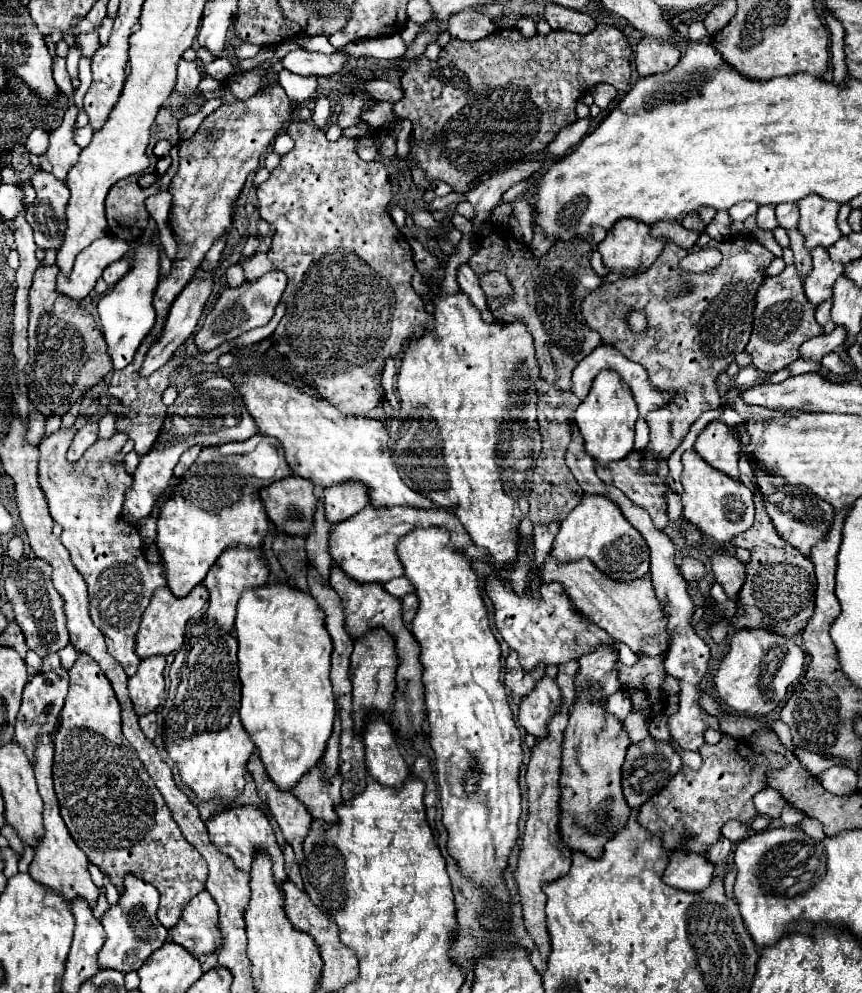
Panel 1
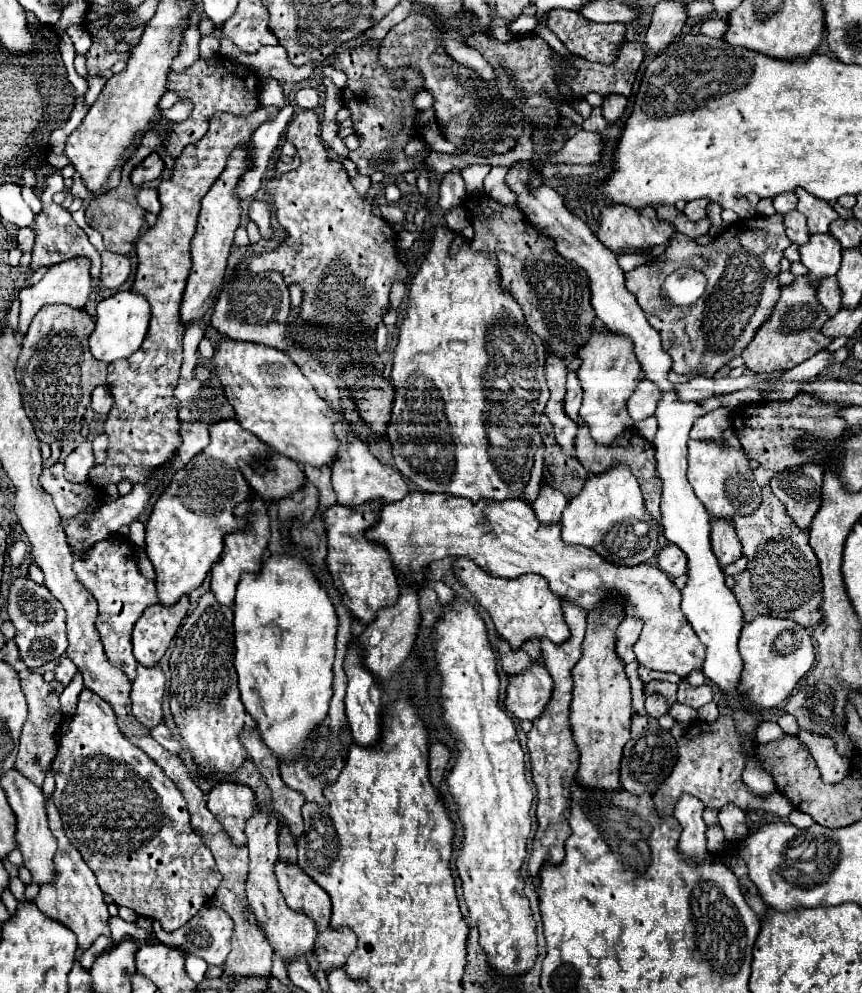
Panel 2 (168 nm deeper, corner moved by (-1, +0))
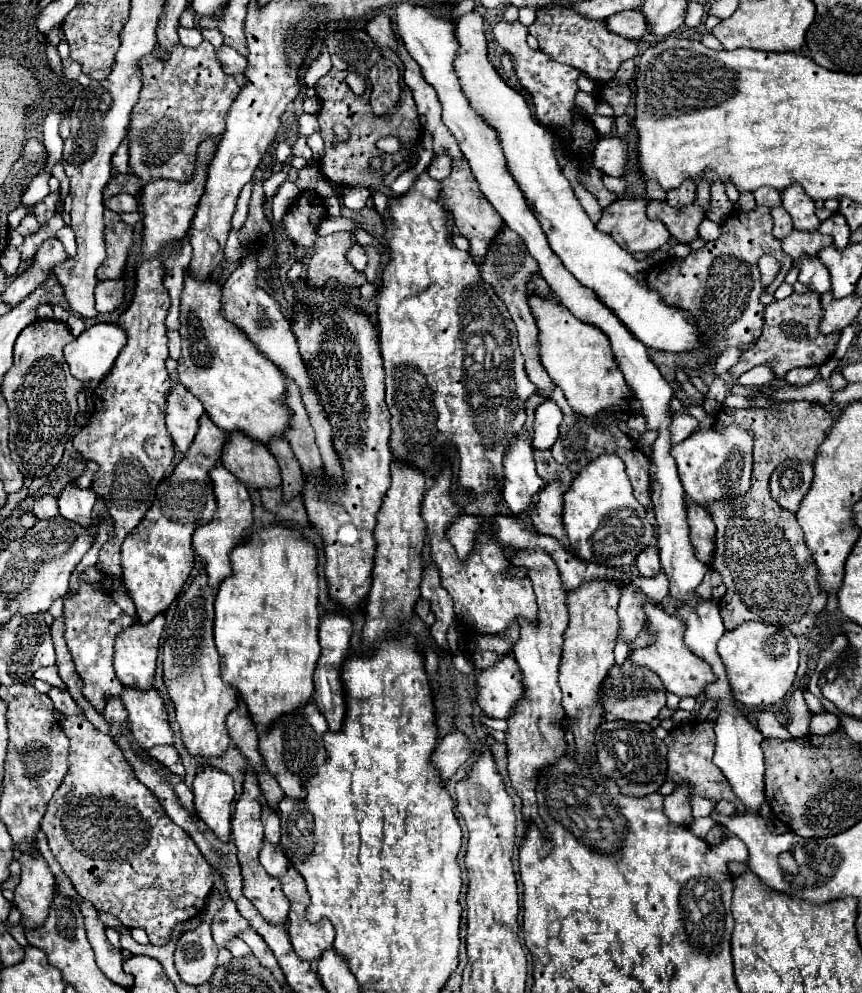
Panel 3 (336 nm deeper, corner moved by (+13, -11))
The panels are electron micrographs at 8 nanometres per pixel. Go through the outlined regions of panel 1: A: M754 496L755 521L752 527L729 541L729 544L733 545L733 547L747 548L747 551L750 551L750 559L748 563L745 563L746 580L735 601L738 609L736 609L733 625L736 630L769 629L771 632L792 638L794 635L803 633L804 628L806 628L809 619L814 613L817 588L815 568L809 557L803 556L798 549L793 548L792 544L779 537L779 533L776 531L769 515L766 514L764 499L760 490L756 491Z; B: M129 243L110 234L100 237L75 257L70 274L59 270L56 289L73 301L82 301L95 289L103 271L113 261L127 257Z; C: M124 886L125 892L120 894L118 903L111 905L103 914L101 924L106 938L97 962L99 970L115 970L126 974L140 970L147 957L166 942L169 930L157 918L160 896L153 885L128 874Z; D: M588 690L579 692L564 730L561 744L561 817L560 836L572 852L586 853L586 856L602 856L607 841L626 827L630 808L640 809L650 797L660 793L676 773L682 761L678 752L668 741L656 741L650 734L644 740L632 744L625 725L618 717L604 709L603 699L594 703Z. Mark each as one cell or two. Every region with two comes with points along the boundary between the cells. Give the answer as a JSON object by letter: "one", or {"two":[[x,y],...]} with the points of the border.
{"A":"one","B":"one","C":"one","D":{"two":[[631,744],[627,747],[620,767],[620,785],[623,797],[631,807]]}}

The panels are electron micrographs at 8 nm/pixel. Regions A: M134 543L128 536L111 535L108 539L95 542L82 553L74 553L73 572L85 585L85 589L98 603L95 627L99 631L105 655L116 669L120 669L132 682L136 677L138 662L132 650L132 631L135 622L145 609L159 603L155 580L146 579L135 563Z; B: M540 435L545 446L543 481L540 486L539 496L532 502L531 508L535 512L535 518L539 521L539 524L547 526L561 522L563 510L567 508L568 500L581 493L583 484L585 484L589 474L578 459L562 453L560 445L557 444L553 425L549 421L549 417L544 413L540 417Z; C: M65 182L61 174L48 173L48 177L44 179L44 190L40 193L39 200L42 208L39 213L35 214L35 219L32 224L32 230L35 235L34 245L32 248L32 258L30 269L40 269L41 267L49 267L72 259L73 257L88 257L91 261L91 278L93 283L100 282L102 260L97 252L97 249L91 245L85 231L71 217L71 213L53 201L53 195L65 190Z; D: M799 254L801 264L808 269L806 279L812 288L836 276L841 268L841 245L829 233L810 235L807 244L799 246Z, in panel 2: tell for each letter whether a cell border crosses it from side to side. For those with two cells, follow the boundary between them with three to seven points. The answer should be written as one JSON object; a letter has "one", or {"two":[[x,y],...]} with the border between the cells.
{"A":"one","B":{"two":[[542,484],[554,488],[568,499]]},"C":"one","D":"one"}

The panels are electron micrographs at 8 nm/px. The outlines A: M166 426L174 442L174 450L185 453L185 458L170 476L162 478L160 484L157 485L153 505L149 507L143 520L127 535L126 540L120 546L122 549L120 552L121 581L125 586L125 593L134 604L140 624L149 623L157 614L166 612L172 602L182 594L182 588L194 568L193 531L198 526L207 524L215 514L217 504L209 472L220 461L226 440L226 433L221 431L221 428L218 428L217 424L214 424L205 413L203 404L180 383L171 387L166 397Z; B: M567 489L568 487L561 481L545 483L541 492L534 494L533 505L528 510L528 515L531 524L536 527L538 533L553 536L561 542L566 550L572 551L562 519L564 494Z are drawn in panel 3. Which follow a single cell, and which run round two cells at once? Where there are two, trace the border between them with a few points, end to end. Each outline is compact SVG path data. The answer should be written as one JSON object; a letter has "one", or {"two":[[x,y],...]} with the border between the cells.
{"A":{"two":[[204,412],[198,419],[198,428],[185,453]]},"B":"one"}

